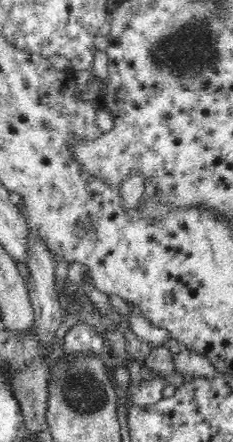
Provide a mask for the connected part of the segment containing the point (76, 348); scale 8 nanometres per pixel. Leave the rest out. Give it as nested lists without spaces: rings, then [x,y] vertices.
[[[78,321],[76,325],[66,331],[63,339],[64,351],[69,356],[99,354],[101,357],[111,358],[104,336],[86,322]]]

